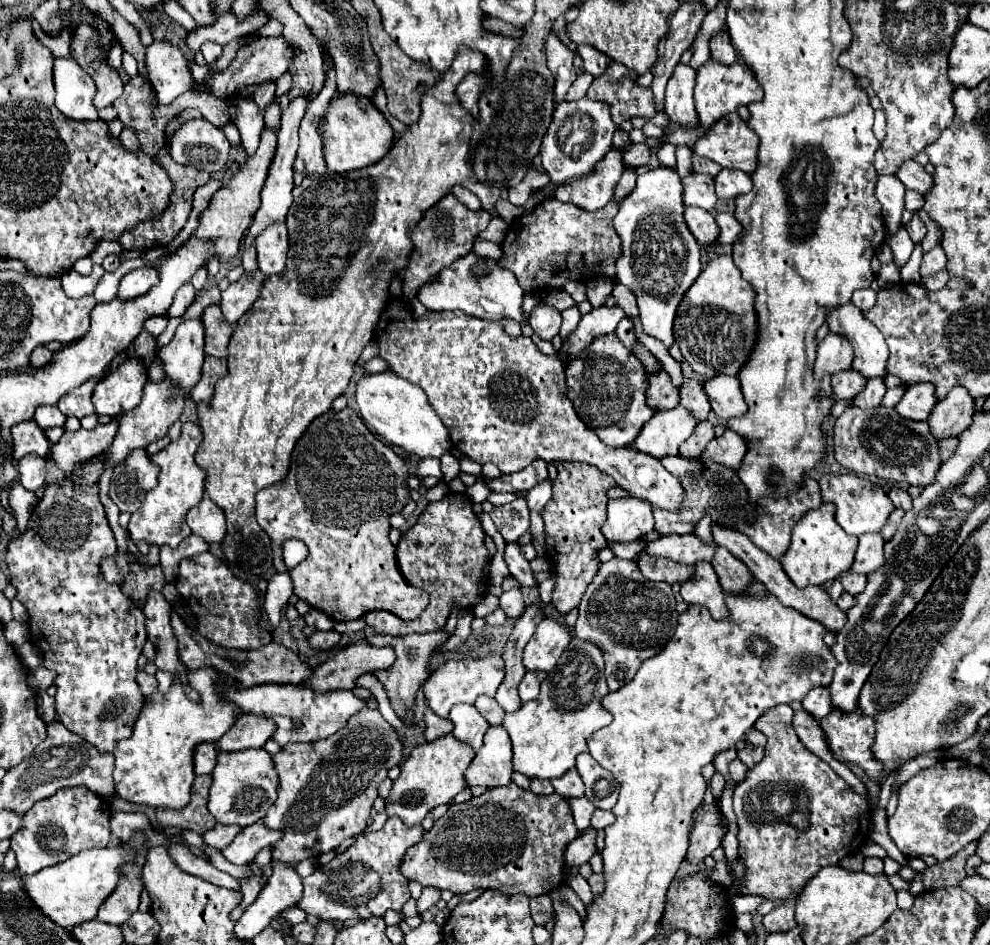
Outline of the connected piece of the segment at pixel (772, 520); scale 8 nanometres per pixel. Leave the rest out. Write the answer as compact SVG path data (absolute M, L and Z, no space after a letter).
M711 465L703 469L701 477L683 477L681 479L685 487L685 501L683 501L683 513L667 513L665 509L655 509L655 531L659 535L671 535L671 533L693 533L695 523L709 513L713 523L735 529L743 535L747 535L759 549L769 553L773 559L781 559L789 545L791 545L791 531L795 523L809 511L821 505L821 491L819 483L811 477L805 477L805 485L799 493L787 497L787 499L763 499L759 507L747 505L747 493L743 483L737 477L737 471L723 469L719 465Z

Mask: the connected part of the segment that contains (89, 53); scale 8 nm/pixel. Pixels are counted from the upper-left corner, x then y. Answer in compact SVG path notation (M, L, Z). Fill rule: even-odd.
M83 23L75 29L71 37L71 57L93 77L97 85L97 109L111 105L123 93L125 85L119 77L119 71L109 65L99 41L99 33L91 25Z

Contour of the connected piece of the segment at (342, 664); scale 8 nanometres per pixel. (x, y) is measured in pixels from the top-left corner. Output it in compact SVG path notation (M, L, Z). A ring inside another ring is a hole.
M357 641L317 667L315 677L311 677L307 685L311 685L315 691L353 689L359 675L373 669L389 669L393 661L393 647L373 647L367 641Z

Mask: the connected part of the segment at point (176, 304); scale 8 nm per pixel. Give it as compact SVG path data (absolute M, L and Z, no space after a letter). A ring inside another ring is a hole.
M183 283L181 289L175 293L175 299L167 311L169 317L181 317L187 311L187 307L193 303L193 299L195 299L195 287L189 283Z

